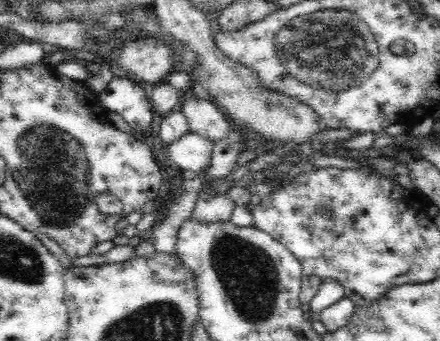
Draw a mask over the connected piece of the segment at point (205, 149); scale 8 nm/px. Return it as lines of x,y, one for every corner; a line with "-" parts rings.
187,132
176,141
169,143
166,153
170,162
179,172
190,170
202,173
203,167
210,164
213,142
207,137

